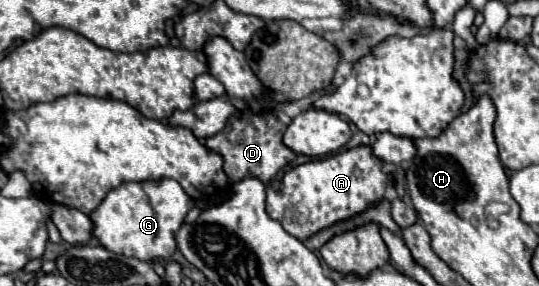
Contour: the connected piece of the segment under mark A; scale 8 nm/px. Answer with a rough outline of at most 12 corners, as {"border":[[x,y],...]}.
{"border":[[370,146],[300,164],[266,212],[298,240],[396,186]]}

